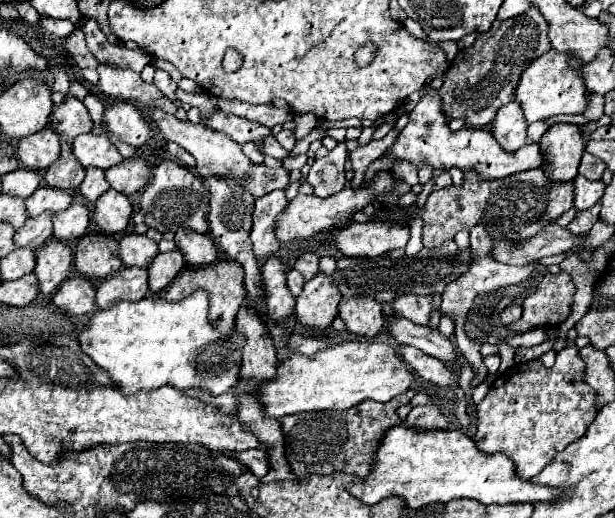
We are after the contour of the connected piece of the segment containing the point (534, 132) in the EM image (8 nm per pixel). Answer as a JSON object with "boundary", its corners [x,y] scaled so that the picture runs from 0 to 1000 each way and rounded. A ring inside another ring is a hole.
{"boundary":[[[881,234],[868,236],[859,243],[857,264],[868,276],[875,276],[893,245],[893,241],[883,237]]]}

